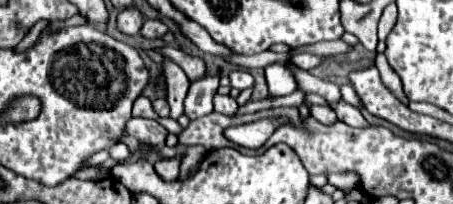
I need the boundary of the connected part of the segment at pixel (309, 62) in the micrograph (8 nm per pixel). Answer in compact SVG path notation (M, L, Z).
M299 53L299 55L295 55L293 59L291 59L297 67L301 67L301 69L305 69L305 71L309 71L309 69L313 69L313 67L317 67L323 59L321 57L315 57L315 55L307 55L307 53Z

